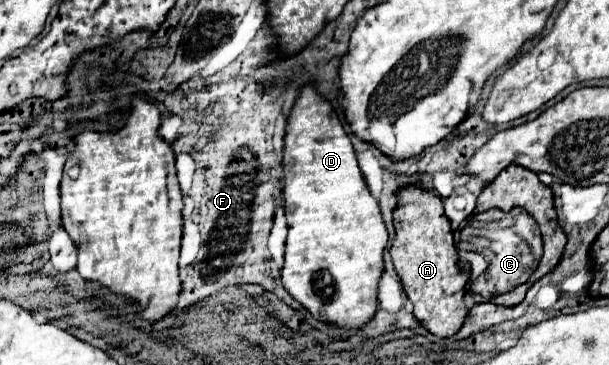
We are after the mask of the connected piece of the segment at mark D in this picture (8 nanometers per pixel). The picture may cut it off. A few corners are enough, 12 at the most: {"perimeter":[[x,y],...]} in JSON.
{"perimeter":[[331,104],[285,128],[283,286],[363,328],[387,228]]}

